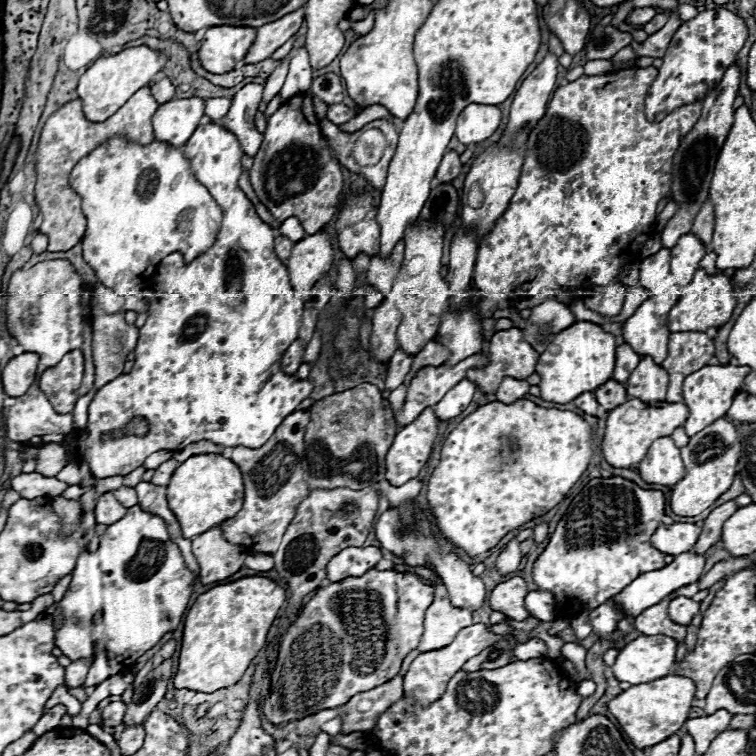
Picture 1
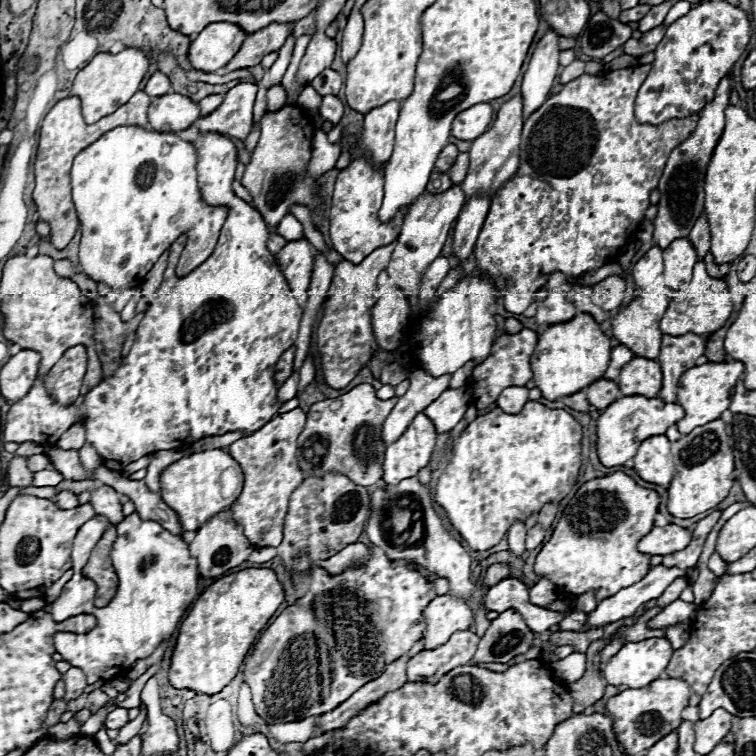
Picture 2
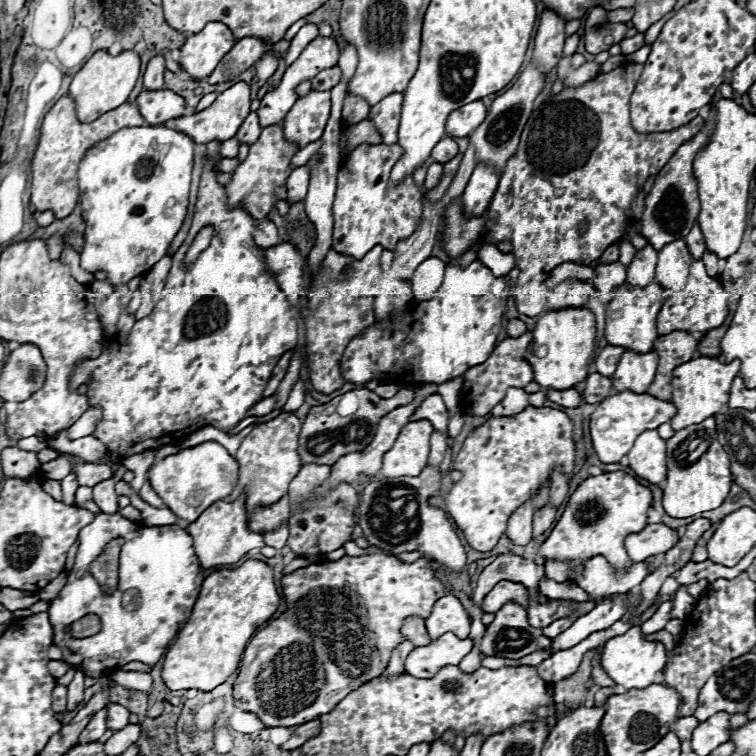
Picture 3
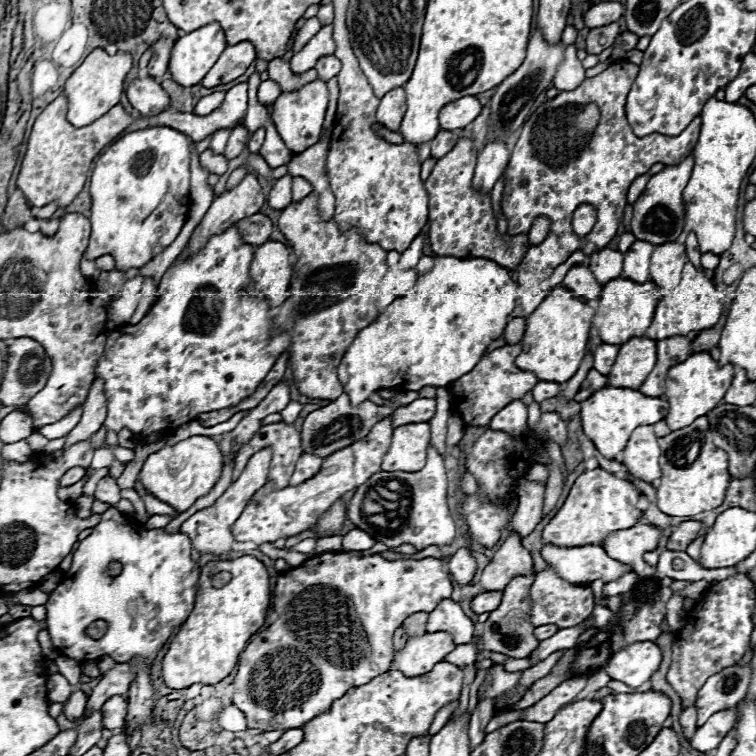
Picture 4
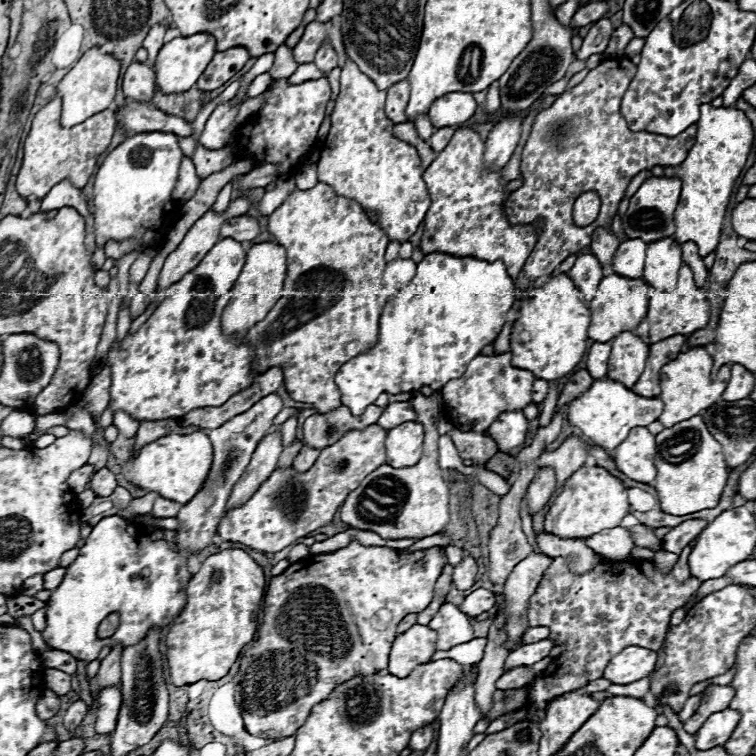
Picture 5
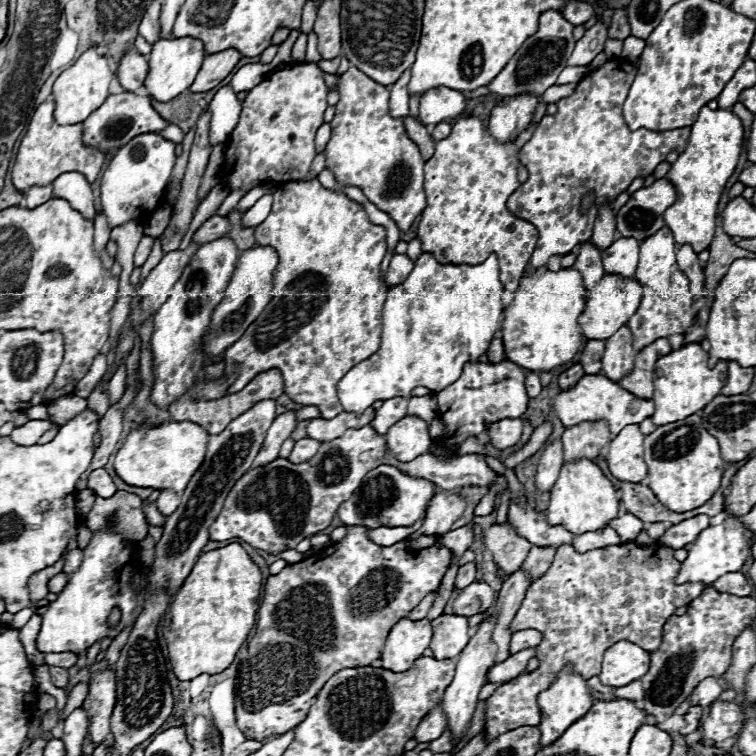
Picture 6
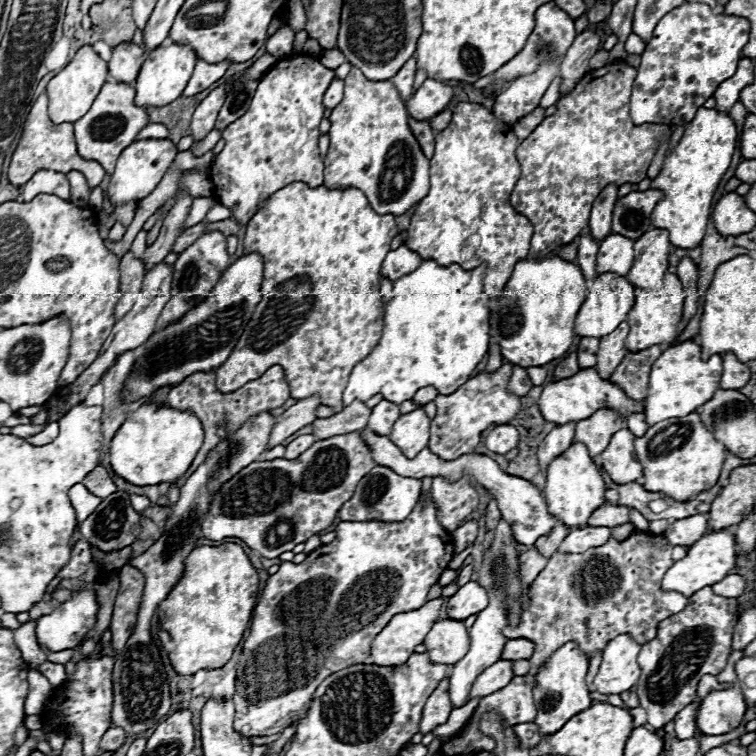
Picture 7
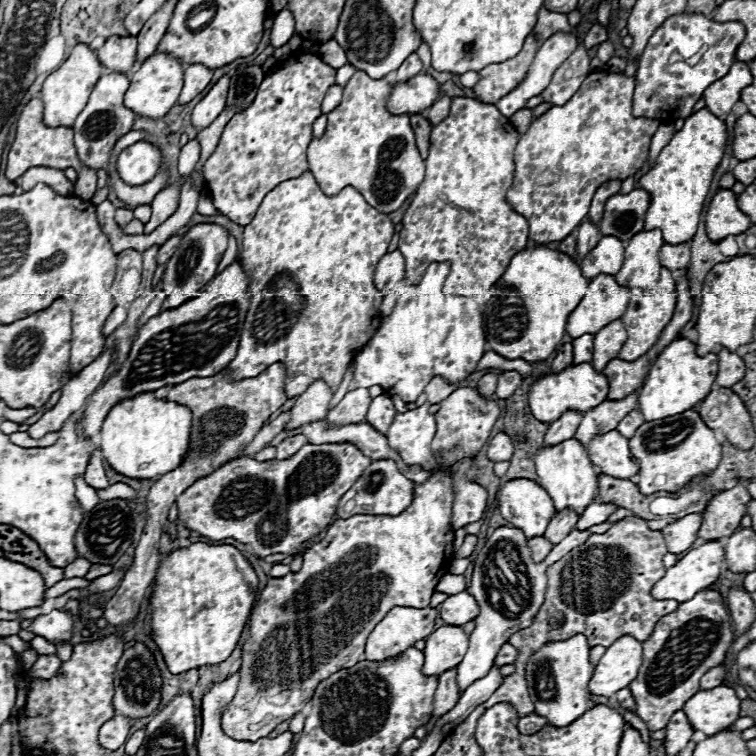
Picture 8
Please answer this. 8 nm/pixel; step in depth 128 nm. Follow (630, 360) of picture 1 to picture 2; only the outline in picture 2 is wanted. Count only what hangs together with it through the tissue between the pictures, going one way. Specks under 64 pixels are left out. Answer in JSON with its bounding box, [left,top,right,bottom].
[604,346,634,380]

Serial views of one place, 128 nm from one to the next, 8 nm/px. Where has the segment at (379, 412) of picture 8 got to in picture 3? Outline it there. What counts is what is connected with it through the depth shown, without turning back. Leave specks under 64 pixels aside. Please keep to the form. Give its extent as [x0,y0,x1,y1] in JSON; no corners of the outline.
[412,394,450,436]

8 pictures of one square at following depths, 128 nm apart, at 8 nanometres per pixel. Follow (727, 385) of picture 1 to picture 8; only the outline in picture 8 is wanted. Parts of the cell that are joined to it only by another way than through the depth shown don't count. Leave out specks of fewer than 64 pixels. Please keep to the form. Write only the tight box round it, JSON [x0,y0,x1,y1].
[640,338,718,422]

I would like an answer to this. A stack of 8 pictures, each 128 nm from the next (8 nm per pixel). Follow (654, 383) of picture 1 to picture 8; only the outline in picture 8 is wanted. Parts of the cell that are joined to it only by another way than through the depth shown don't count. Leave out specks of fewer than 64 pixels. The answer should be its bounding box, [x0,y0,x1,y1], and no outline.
[592,320,626,372]

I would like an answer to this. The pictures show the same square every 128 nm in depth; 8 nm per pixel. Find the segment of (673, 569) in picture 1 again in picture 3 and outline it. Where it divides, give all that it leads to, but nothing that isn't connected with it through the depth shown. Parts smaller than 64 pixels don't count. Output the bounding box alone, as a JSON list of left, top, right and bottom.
[552,596,630,652]

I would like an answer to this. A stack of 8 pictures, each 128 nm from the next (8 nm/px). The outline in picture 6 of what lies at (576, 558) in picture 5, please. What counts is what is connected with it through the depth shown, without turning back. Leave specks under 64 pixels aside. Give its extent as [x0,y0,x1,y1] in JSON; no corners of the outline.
[508,500,574,548]

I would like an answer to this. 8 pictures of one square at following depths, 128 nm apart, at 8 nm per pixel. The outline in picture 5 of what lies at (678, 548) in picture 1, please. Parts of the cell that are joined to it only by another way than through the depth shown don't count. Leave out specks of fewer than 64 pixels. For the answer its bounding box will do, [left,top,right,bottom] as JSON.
[586,528,634,560]

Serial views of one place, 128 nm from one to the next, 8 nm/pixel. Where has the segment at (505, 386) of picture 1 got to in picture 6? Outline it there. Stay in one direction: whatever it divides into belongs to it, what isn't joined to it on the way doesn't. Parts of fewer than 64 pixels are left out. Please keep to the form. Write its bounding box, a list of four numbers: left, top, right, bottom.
[490,418,522,450]

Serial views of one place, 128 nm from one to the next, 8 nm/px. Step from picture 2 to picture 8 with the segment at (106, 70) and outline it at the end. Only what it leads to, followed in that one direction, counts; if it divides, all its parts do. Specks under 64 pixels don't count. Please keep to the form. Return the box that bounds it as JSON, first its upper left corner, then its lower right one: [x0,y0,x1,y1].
[40,44,102,128]

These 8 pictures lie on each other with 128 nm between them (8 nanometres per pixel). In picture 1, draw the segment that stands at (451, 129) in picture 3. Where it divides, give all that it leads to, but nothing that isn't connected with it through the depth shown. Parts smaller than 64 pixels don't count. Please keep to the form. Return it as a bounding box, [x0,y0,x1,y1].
[456,104,502,144]

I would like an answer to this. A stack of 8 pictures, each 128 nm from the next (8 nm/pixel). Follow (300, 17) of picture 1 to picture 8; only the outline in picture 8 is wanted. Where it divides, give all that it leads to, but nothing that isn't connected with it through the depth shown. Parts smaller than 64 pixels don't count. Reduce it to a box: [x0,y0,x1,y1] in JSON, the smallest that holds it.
[178,64,214,104]

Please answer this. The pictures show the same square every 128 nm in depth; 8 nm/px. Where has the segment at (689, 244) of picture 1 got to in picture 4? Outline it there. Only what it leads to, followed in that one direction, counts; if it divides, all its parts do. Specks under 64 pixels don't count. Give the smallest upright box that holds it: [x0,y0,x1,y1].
[650,242,688,290]

